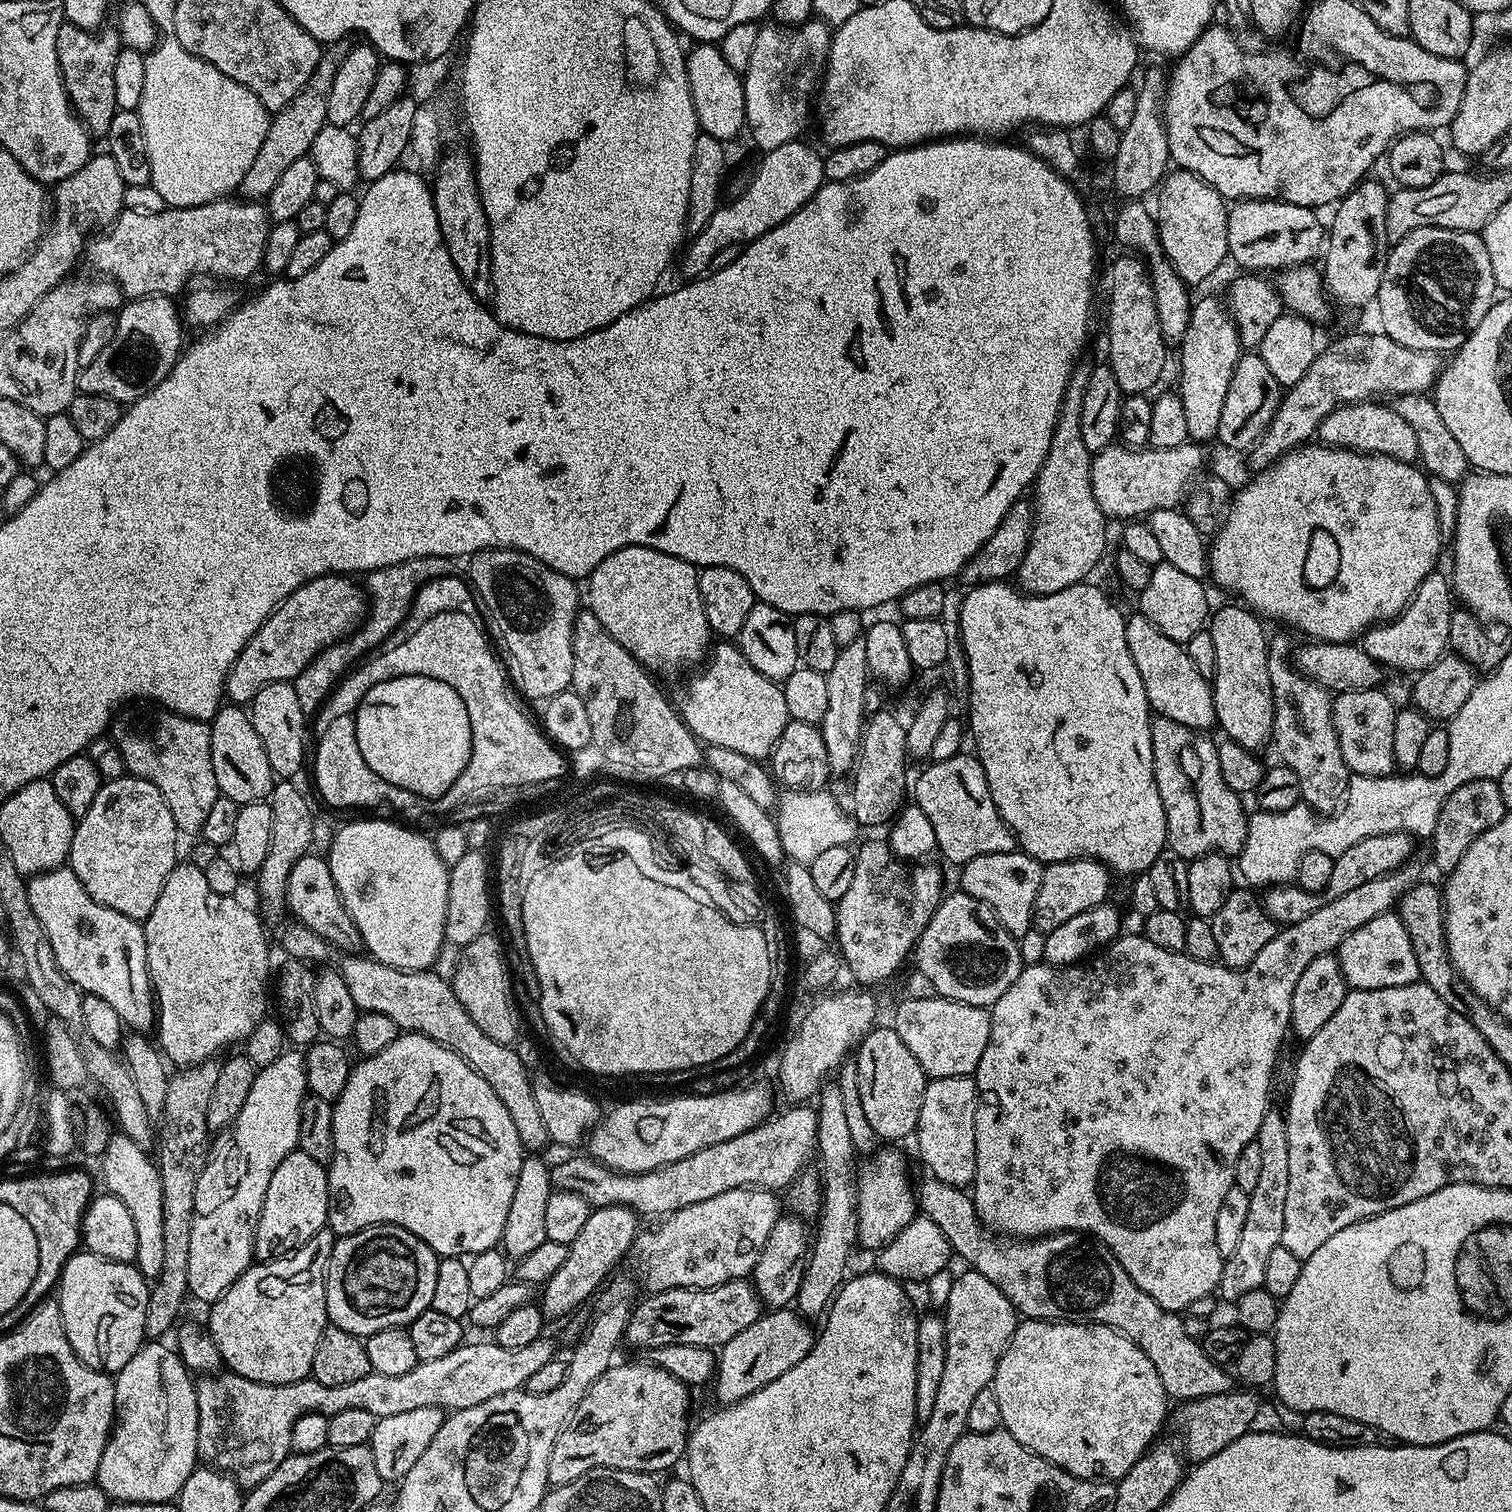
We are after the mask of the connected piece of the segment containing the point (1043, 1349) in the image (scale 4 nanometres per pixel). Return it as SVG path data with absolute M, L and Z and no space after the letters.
M1021 1319L1016 1325L1016 1333L1010 1338L1010 1342L998 1362L990 1387L994 1390L994 1394L998 1394L998 1407L1002 1409L1003 1431L1018 1438L1018 1442L1022 1442L1024 1448L1028 1448L1034 1454L1049 1460L1051 1464L1057 1464L1062 1470L1083 1480L1118 1482L1128 1473L1130 1466L1134 1466L1134 1462L1138 1462L1138 1458L1152 1447L1154 1441L1159 1437L1156 1435L1159 1434L1164 1419L1167 1416L1169 1419L1170 1416L1170 1408L1168 1412L1170 1397L1166 1394L1166 1390L1162 1386L1162 1378L1158 1378L1158 1370L1154 1370L1150 1358L1146 1358L1146 1354L1133 1340L1126 1338L1115 1328L1109 1328L1106 1324Z

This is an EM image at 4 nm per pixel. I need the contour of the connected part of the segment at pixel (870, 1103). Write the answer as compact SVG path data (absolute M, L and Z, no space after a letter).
M873 1027L871 1032L864 1035L854 1052L854 1061L857 1066L858 1092L861 1094L863 1113L870 1122L871 1129L879 1139L884 1142L900 1142L915 1133L918 1126L918 1114L922 1114L922 1098L929 1082L929 1077L925 1076L922 1066L918 1066L918 1058L910 1054L906 1042L898 1038L895 1027L880 1028Z

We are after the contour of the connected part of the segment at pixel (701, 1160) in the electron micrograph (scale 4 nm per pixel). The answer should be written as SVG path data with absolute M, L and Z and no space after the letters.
M806 1104L791 1105L782 1114L773 1115L736 1138L704 1147L678 1162L640 1175L610 1171L588 1156L568 1158L551 1167L552 1183L557 1189L582 1194L593 1207L626 1205L642 1216L671 1215L732 1189L761 1187L765 1190L784 1190L799 1179L817 1147L818 1114L813 1107L808 1107Z

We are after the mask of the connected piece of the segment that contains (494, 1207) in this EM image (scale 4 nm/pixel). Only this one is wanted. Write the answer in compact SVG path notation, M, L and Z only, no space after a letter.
M404 1032L397 1036L386 1050L378 1050L378 1054L363 1057L361 1064L351 1065L346 1086L342 1094L333 1103L332 1122L334 1124L334 1154L328 1170L328 1222L327 1227L336 1233L337 1237L349 1236L363 1228L375 1224L393 1224L410 1230L422 1242L426 1242L436 1251L437 1257L459 1256L471 1258L477 1252L485 1252L501 1243L506 1213L510 1210L510 1202L514 1199L514 1186L518 1186L518 1170L522 1170L522 1162L526 1149L518 1138L518 1130L514 1130L514 1122L507 1112L506 1106L494 1090L490 1090L490 1082L482 1078L469 1066L468 1062L454 1050L434 1042L434 1038L426 1038L417 1032Z

